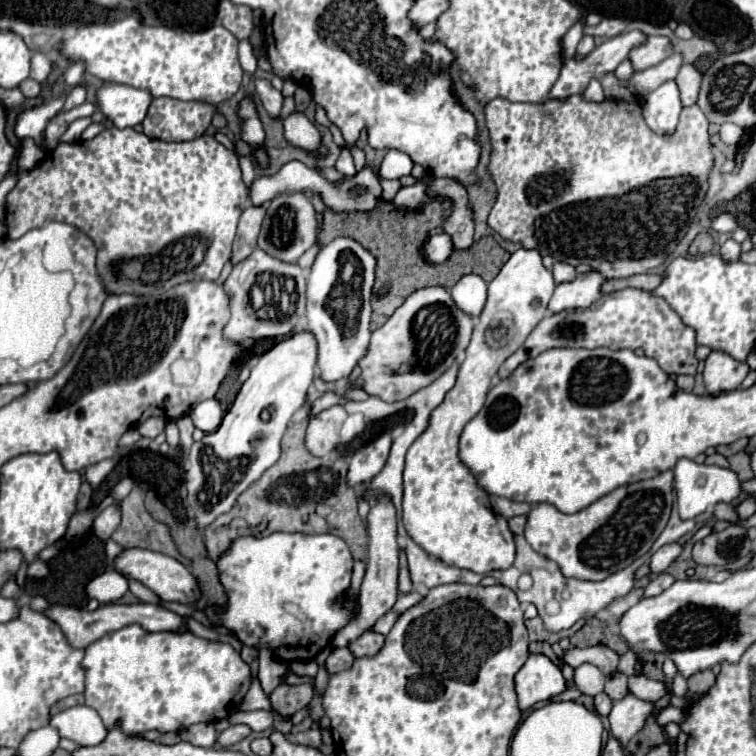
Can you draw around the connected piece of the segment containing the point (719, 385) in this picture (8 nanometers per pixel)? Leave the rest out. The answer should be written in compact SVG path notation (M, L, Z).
M713 350L705 360L705 386L707 392L717 394L719 390L735 390L741 386L743 378L749 374L749 364L731 358L727 352Z

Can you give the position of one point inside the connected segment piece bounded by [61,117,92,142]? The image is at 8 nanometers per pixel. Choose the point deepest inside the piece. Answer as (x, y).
(75, 129)

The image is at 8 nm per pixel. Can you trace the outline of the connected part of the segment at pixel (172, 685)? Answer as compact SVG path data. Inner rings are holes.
M125 626L87 646L81 666L85 668L85 704L97 710L105 726L121 722L123 730L129 734L143 734L147 730L179 732L197 722L229 718L239 710L239 704L253 682L251 668L229 644L203 640L189 630L147 632L141 626Z

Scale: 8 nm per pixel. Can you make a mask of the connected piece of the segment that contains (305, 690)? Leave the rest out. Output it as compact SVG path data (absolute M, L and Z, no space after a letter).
M281 684L269 696L271 708L285 718L291 718L297 710L305 708L311 702L311 698L313 698L313 684L299 684L299 686Z

